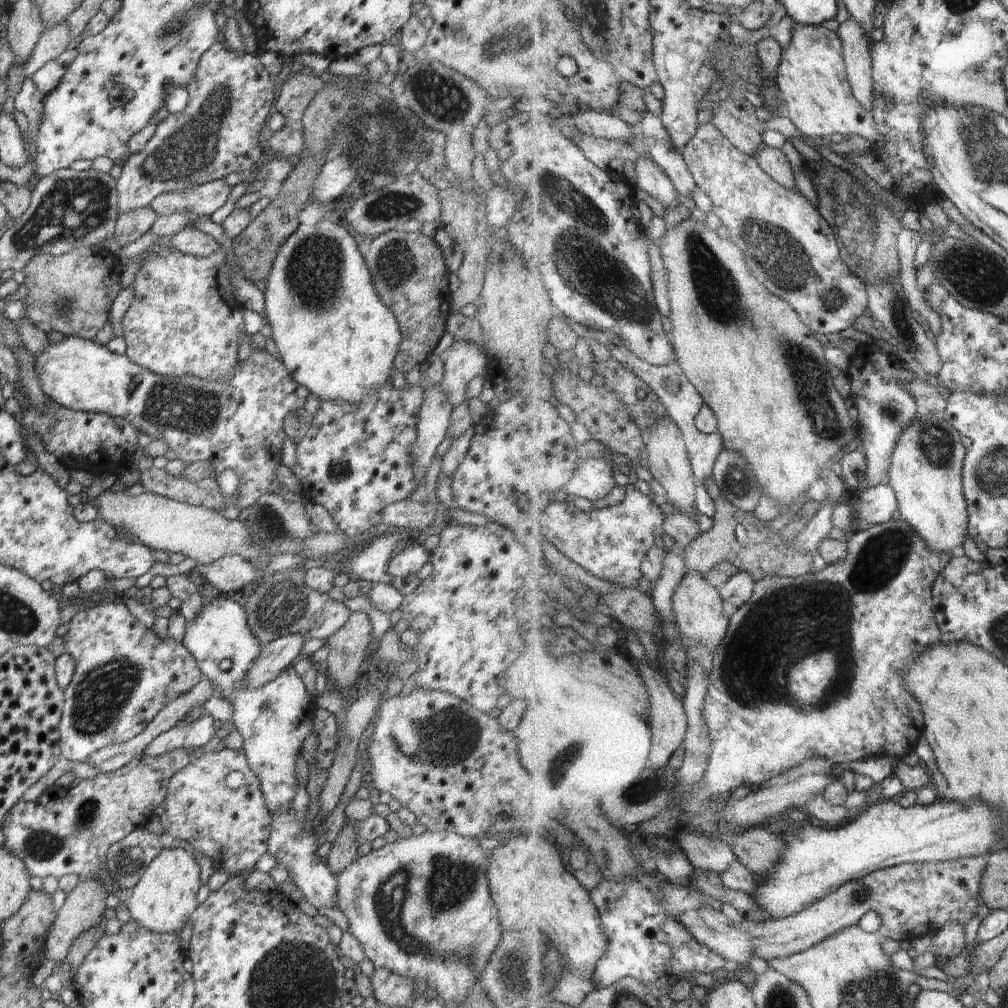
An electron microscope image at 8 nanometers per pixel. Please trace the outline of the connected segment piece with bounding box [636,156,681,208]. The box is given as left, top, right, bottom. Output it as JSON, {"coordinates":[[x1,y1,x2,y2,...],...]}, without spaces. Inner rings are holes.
{"coordinates":[[651,156,640,158,636,166,637,186,641,190,645,190,650,196,656,198,665,208,681,204,681,195,674,181]]}

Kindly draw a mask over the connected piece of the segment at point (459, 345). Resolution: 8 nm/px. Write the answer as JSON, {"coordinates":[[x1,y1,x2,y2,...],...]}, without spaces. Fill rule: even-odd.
{"coordinates":[[454,340,439,359,444,367,442,390,453,408,467,402,466,387,470,380,476,376,487,378,488,358,485,350,472,341]]}

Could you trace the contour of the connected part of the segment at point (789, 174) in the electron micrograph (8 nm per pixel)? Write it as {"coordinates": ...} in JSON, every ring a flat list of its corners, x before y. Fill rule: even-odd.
{"coordinates":[[762,142,762,146,760,146,756,158,759,160,759,163,763,165,763,169,768,172,774,180,778,180,778,182,786,186,786,188,798,188,798,192,800,192,798,178,796,178,796,174,794,174,792,162,790,162,786,152]]}

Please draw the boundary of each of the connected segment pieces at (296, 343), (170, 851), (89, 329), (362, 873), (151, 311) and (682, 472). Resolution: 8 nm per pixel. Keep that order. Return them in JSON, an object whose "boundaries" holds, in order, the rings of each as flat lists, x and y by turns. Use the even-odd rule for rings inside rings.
{"boundaries":[[[320,220,314,225,301,224,294,232,281,244,280,250,274,258,272,268,268,274,268,278,261,283,265,298,265,313,266,319,269,320,273,339,278,348,280,359,284,366,290,372,291,377,304,388,307,388,310,394,322,400,342,400,348,404,354,404,358,400,362,400,364,396,370,394,372,390,380,388,382,384,390,382,390,370,394,369,394,358,398,354,398,346,402,337,400,336,400,328,396,317,382,304,380,297,376,294,374,282,370,274,370,269,367,267,365,258,358,250,354,238,349,233,349,228,344,223,334,223,328,220]],[[181,847,162,848,160,854,145,867,144,876,132,889,127,902,130,916,150,932,178,932,192,921,198,906,196,894,200,888,200,867,188,850]],[[84,246,61,255,40,253,33,256,23,270,26,274,24,284,28,289,28,295,23,300,26,304,25,317,45,333,60,332,65,337,80,336,94,341,98,332,106,326,114,299,123,289,120,285,120,272,124,266,119,263,116,255,97,246]],[[426,830,420,835,409,832,407,835,399,837,395,842,388,843,380,849,372,849,364,856,358,856,344,872,336,874,336,907,345,915,348,920,349,931,356,937,356,940,362,946,364,954,375,968,386,968,392,974,408,978,410,984,416,981,424,982,427,988,432,988,436,992,436,999,443,1005,443,1002,452,1002,452,1004,462,1004,468,998,468,992,480,978,480,972,488,964,494,948,500,944,504,928,500,924,498,909,491,899,486,880,486,870,488,870,488,856,490,851,484,851,480,848,479,839,473,837,460,836,451,832,432,832]],[[162,243,153,249,153,253,151,258,141,260,142,267,131,285,134,296,122,320,126,358,158,376,195,376,208,382,230,380,239,363,236,358,238,337,246,332,244,308,232,294,231,277,221,277,227,270,224,250,220,247,212,256,196,258]],[[668,413,668,418,663,423,656,424,647,439,650,470,667,491,669,502,676,508,676,512,682,512,686,516,697,518,699,508,697,507,697,488,692,458,688,452,688,444,680,425]]]}

